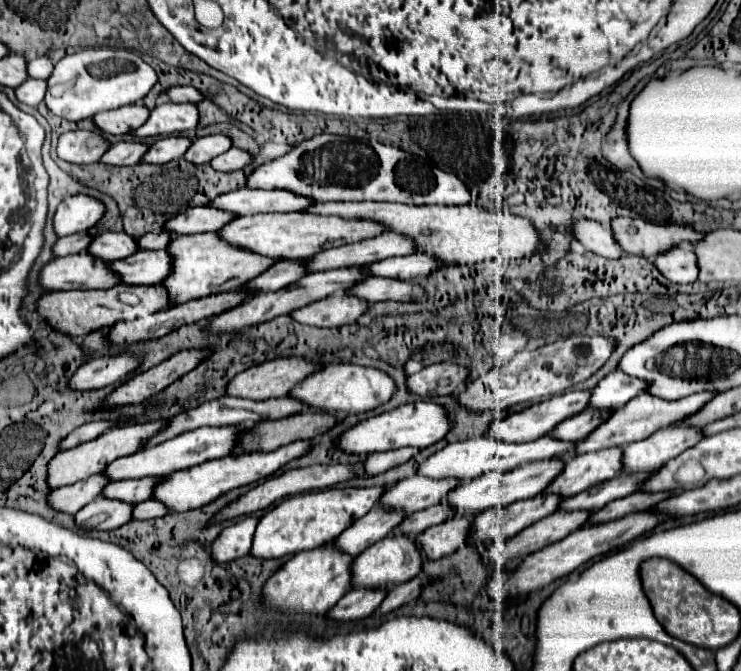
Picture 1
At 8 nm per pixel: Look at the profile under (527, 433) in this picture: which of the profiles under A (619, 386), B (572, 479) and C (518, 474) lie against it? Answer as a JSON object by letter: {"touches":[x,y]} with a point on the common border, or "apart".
{"A":{"touches":[590,397]},"B":"apart","C":"apart"}

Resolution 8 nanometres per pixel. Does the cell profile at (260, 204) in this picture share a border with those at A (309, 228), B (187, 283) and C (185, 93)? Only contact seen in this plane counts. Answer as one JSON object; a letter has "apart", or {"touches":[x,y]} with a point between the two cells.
{"A":{"touches":[272,212]},"B":"apart","C":"apart"}

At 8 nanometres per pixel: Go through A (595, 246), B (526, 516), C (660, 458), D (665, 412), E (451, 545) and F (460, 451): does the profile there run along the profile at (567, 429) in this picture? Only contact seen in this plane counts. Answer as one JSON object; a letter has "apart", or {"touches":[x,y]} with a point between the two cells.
{"A":"apart","B":"apart","C":"apart","D":{"touches":[597,427]},"E":"apart","F":{"touches":[562,440]}}

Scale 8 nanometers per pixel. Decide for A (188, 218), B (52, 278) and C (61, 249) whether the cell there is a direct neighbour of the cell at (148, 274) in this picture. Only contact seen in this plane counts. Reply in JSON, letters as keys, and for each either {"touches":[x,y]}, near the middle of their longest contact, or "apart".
{"A":"apart","B":{"touches":[115,273]},"C":"apart"}

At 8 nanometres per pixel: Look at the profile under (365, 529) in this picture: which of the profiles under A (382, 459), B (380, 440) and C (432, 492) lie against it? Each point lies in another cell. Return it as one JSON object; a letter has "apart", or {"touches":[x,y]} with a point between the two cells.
{"A":"apart","B":"apart","C":{"touches":[393,509]}}

